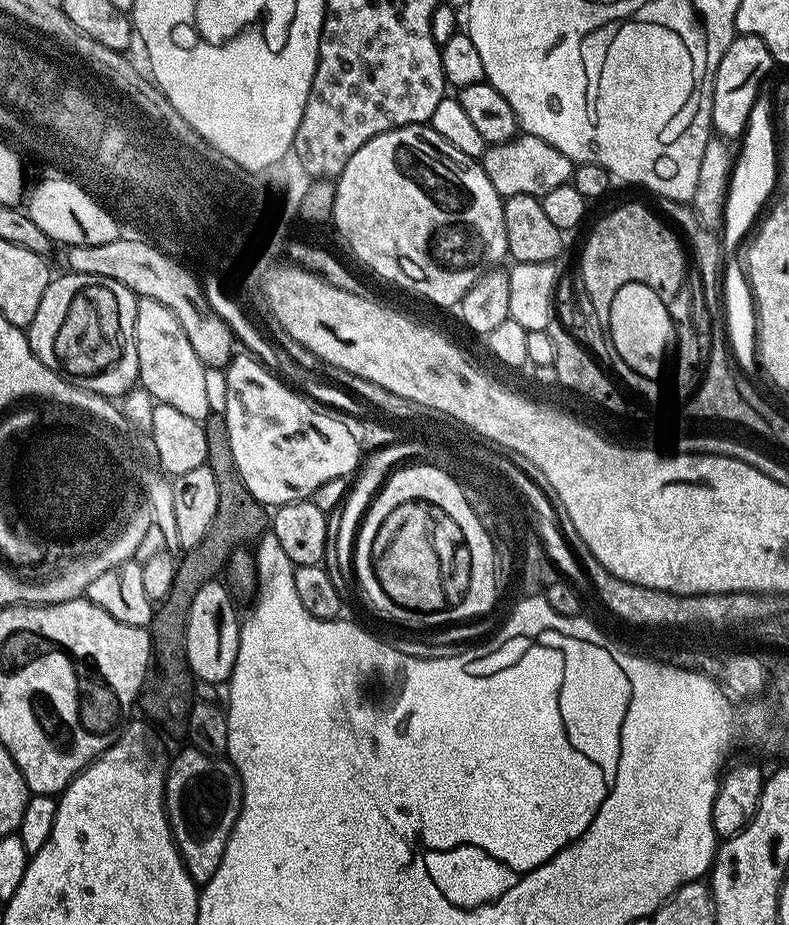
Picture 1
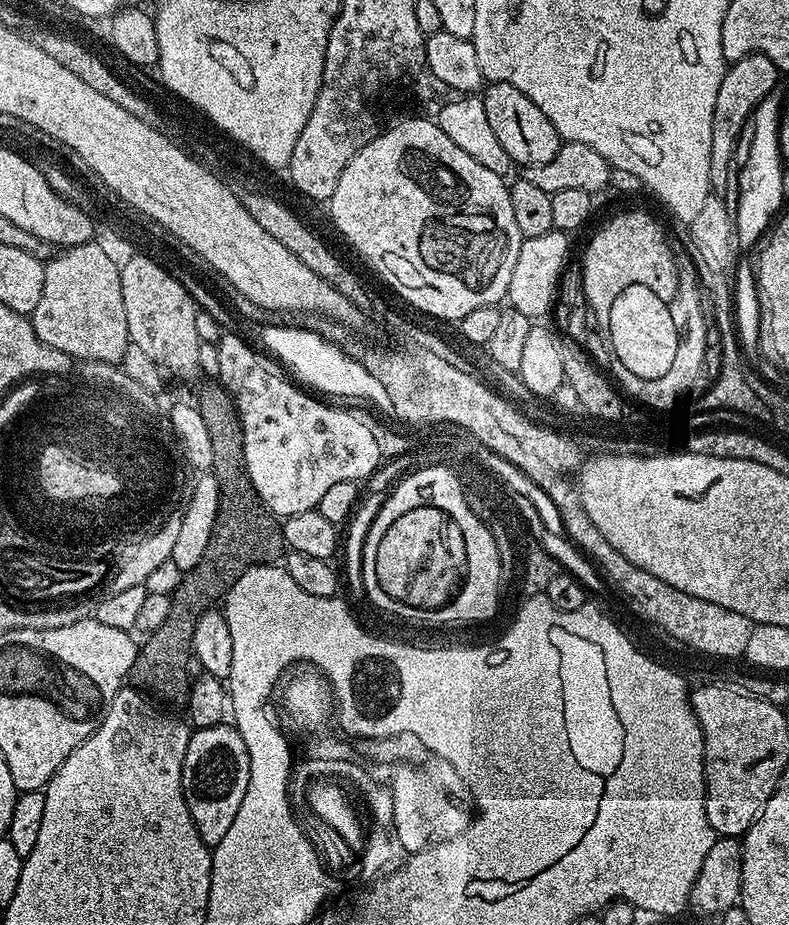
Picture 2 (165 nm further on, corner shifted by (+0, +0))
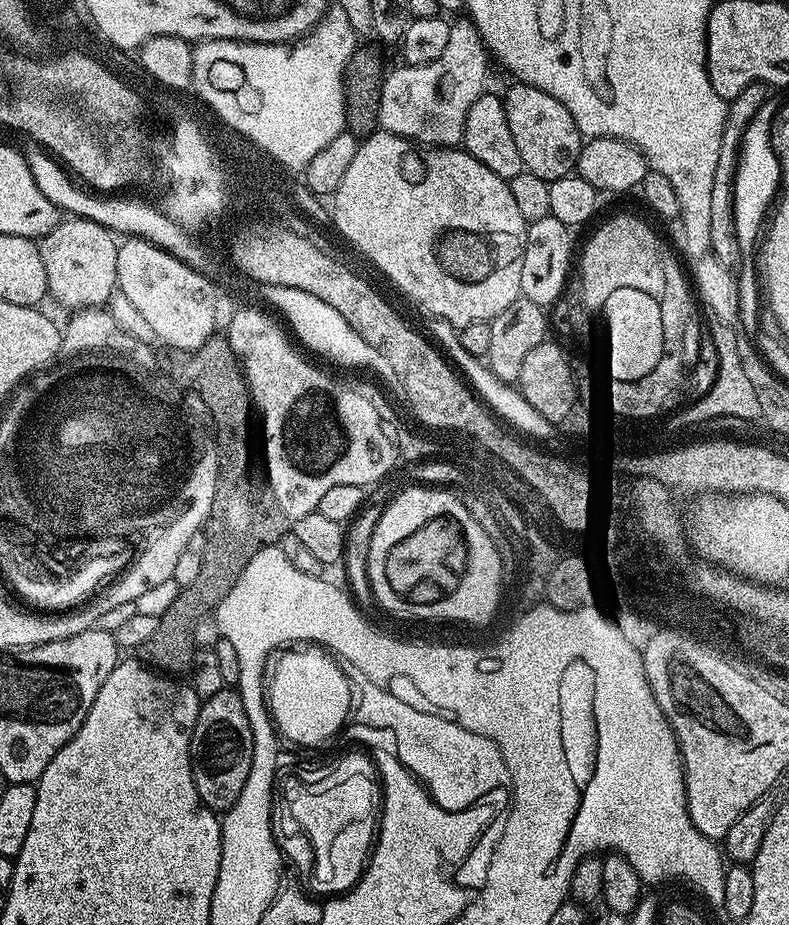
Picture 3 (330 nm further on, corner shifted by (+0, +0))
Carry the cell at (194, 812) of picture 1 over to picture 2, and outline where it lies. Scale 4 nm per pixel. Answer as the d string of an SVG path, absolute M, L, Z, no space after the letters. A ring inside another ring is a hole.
M221 722L192 732L186 746L186 758L182 762L182 790L186 810L190 810L190 818L194 818L194 826L198 828L202 842L209 846L222 842L234 823L238 806L244 804L246 786L250 786L251 781L252 767L250 754L246 754L246 742L242 742L242 734L238 734L231 723Z

